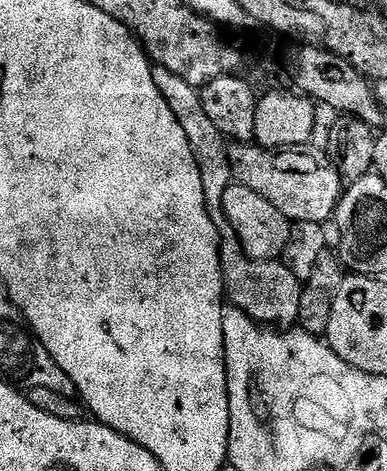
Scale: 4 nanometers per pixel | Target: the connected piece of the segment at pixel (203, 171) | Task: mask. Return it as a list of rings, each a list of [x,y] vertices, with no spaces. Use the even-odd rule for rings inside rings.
[[[160,65],[153,67],[152,77],[159,93],[163,96],[163,100],[170,106],[171,112],[186,134],[187,141],[190,142],[191,153],[194,154],[194,160],[201,175],[203,193],[207,196],[210,194],[226,196],[233,183],[232,168],[229,166],[227,151],[228,142],[207,117],[206,110],[202,107],[199,91]],[[216,184],[220,184],[220,188],[216,188]]]

